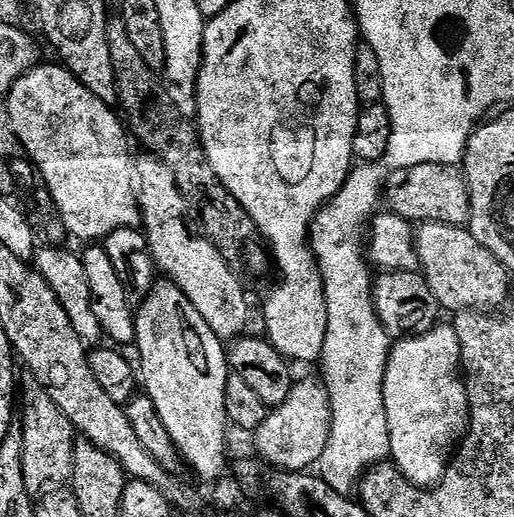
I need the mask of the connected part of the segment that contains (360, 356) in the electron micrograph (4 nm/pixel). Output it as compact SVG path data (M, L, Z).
M361 163L354 166L350 170L347 181L339 189L339 193L333 199L330 199L309 226L309 242L313 249L313 255L317 258L317 267L321 270L321 280L325 286L325 297L327 299L327 329L325 330L325 340L323 341L323 353L321 354L321 362L319 364L320 378L325 384L325 391L329 394L329 408L331 408L331 417L333 424L331 425L331 437L327 441L327 449L323 449L323 457L319 464L319 474L323 481L327 481L327 485L331 485L331 489L335 489L335 493L343 493L352 496L358 490L362 475L369 468L374 467L376 463L384 463L390 458L389 453L389 430L387 429L387 409L383 405L383 381L387 378L387 372L391 367L391 337L383 329L383 325L377 316L377 310L373 304L373 281L374 276L369 275L371 272L371 263L367 258L366 248L363 246L363 240L366 238L367 221L372 220L373 216L378 214L379 206L383 199L383 188L387 182L387 171L384 171L381 163Z

